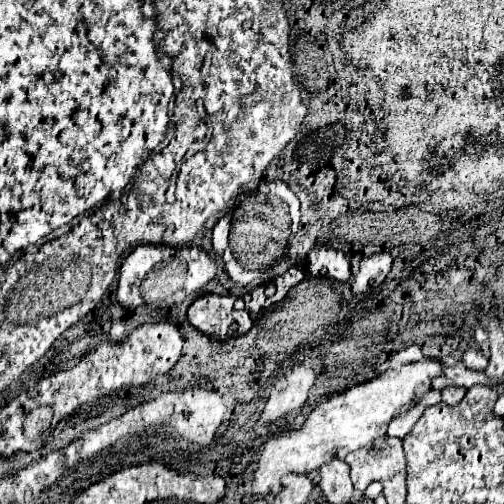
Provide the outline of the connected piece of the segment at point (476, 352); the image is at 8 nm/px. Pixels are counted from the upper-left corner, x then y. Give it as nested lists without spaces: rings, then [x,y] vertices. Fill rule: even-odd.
[[[473,345],[463,354],[461,361],[467,368],[475,371],[484,371],[488,365],[488,358],[482,354],[480,347]]]

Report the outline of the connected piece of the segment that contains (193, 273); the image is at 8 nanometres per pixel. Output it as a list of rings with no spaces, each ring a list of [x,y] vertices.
[[[197,246],[185,248],[185,262],[187,262],[187,280],[185,280],[185,292],[195,294],[199,292],[213,276],[215,276],[215,262]]]

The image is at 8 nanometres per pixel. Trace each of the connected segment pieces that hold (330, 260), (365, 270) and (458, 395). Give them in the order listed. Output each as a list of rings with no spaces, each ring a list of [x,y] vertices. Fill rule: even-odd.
[[[315,246],[307,256],[307,272],[315,278],[329,278],[337,282],[349,282],[351,264],[339,250]]]
[[[387,252],[363,258],[359,274],[351,282],[353,294],[361,294],[361,292],[367,292],[367,290],[377,288],[379,284],[383,284],[389,270],[391,270],[391,256]]]
[[[449,386],[449,388],[443,388],[443,390],[441,390],[441,396],[443,396],[443,402],[445,402],[445,404],[455,406],[455,404],[459,404],[459,402],[463,400],[465,392],[467,392],[465,388],[459,388],[459,386]]]

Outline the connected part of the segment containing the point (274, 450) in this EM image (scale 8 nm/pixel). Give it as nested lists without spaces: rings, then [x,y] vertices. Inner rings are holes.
[[[423,358],[421,362],[411,362],[397,370],[387,370],[377,378],[347,388],[345,392],[329,398],[325,404],[319,404],[297,432],[269,438],[265,442],[253,480],[253,492],[257,496],[277,494],[281,490],[283,476],[311,474],[323,464],[329,464],[333,458],[343,460],[349,452],[355,452],[379,436],[385,436],[389,422],[417,406],[423,394],[431,390],[433,378],[441,374],[443,364],[437,358]]]

